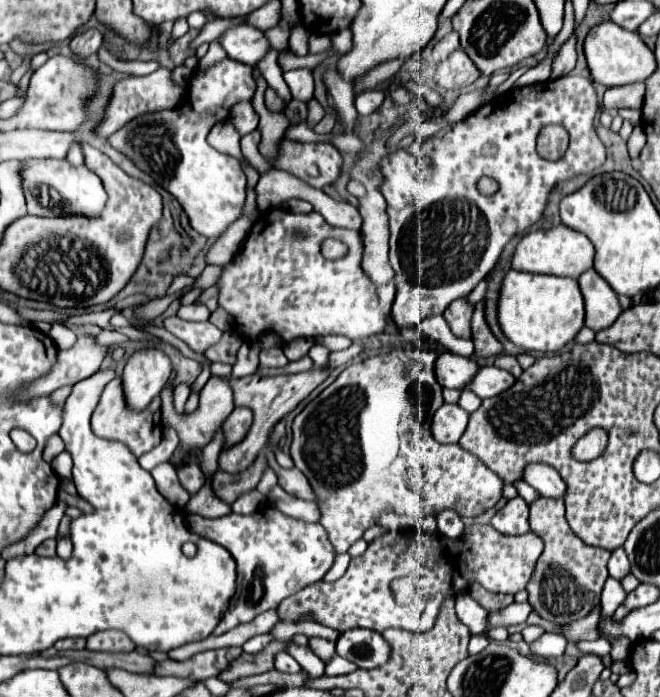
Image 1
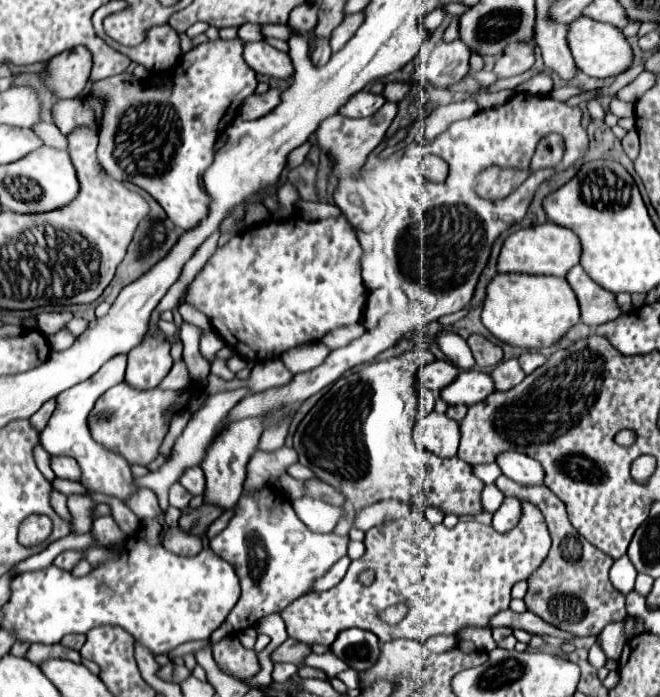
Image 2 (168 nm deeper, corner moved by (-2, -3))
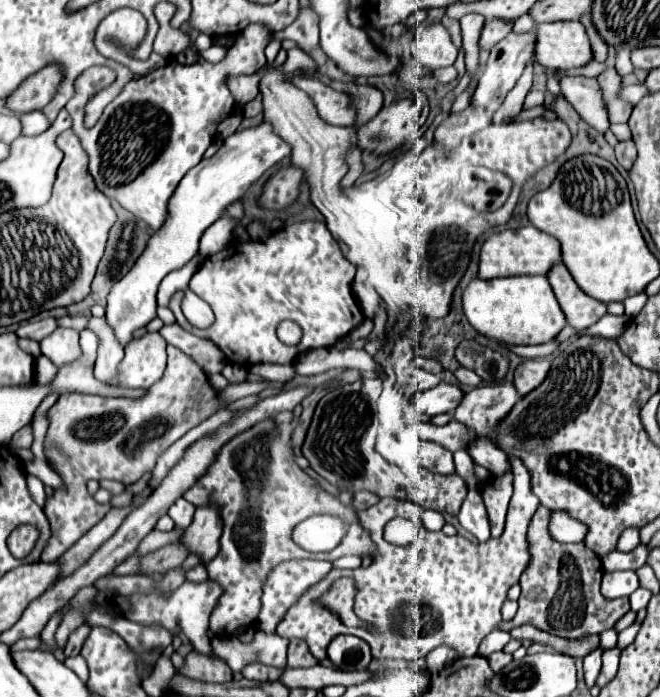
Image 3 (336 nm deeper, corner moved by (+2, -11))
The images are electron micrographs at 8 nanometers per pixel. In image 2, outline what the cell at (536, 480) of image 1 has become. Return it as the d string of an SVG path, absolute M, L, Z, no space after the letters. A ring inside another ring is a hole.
M503 452L497 458L499 468L503 470L503 474L511 480L515 480L517 484L525 484L525 486L543 486L543 466L533 460L531 456L519 454L519 452Z

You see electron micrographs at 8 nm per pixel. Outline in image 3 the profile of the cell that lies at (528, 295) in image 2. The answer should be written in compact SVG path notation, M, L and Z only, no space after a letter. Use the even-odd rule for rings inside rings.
M509 276L509 278L475 278L463 292L463 312L469 324L487 338L501 344L543 344L555 338L565 326L565 316L545 276Z

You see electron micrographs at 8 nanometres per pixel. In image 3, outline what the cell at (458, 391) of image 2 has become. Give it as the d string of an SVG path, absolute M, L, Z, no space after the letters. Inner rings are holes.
M441 382L435 388L417 392L411 400L413 400L413 404L415 404L415 408L419 410L421 416L431 418L431 416L437 416L437 414L455 412L461 398L463 398L463 392L459 390L459 386Z

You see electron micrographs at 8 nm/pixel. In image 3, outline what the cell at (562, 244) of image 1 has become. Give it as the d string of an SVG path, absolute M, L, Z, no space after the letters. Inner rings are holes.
M525 226L525 228L517 228L517 230L503 230L497 234L491 234L479 252L479 278L483 280L491 280L491 278L499 278L499 276L521 276L521 274L547 274L549 268L559 260L561 256L561 248L559 242L533 228L533 226Z

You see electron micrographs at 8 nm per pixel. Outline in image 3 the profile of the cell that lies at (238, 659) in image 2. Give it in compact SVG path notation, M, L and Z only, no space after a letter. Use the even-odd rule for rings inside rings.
M257 662L243 668L243 676L249 678L249 680L269 680L271 678L269 672L271 672L269 666L263 666L263 664L257 664Z

